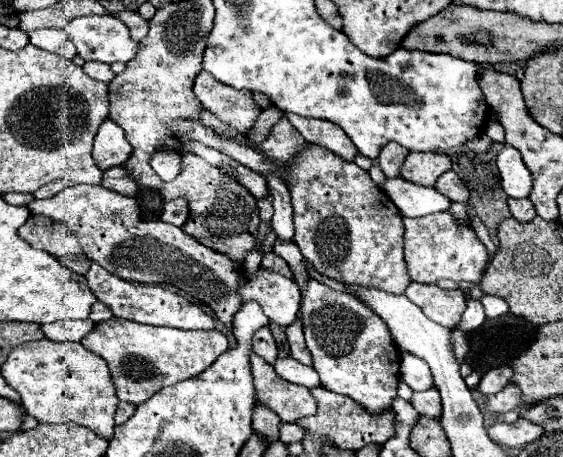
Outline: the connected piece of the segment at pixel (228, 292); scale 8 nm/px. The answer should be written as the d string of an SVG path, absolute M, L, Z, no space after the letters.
M74 184L52 198L32 200L28 210L32 214L46 214L66 224L76 234L82 252L114 276L142 284L172 284L184 294L206 304L216 318L228 330L232 330L234 314L242 306L238 294L242 266L222 252L214 252L204 244L196 244L196 240L178 226L158 220L144 220L134 198L96 184Z

